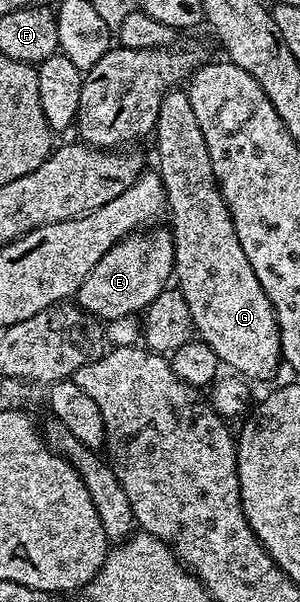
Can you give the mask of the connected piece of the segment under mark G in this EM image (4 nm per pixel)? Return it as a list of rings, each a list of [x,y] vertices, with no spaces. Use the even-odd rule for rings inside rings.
[[[183,88],[170,90],[162,99],[154,130],[155,137],[156,161],[160,164],[158,172],[164,184],[164,194],[168,197],[167,212],[170,217],[172,213],[170,232],[174,243],[174,281],[186,299],[186,307],[190,307],[195,336],[206,342],[210,351],[218,355],[221,366],[228,368],[229,365],[233,374],[252,383],[271,382],[282,362],[276,312],[272,309],[266,291],[262,291],[262,283],[258,283],[258,275],[254,275],[254,267],[250,267],[250,259],[246,259],[246,251],[242,251],[242,243],[238,243],[232,216],[226,207],[224,196],[220,194],[220,183],[214,175],[202,127],[198,127],[194,107],[190,107],[190,99]]]

